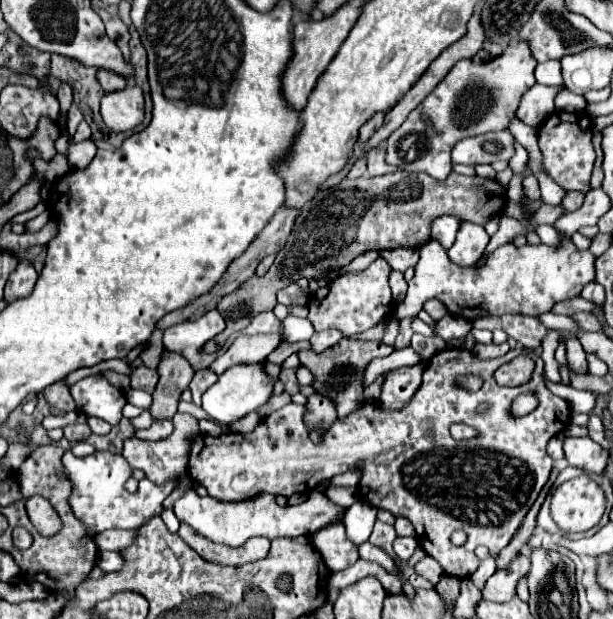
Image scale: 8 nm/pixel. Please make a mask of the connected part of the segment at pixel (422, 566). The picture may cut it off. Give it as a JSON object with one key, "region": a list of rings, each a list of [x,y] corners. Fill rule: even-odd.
{"region":[[[429,555],[422,558],[416,567],[418,567],[418,573],[420,573],[420,575],[426,575],[430,581],[436,581],[436,583],[438,583],[442,575],[444,575],[438,562]],[[434,573],[436,573],[436,577],[434,577]]]}

